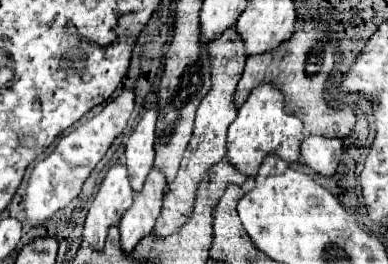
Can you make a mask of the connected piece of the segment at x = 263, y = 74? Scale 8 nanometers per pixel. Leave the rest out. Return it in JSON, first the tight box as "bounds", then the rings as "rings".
{"bounds":[233,22,355,138],"rings":[[[301,22],[299,32],[293,34],[285,46],[279,46],[277,50],[269,54],[257,54],[253,58],[247,58],[243,78],[239,80],[239,86],[235,90],[233,102],[239,110],[241,104],[247,100],[247,96],[263,82],[273,84],[279,88],[285,96],[285,110],[289,114],[295,114],[303,120],[305,130],[315,136],[327,136],[327,138],[345,138],[353,126],[355,126],[355,112],[351,108],[329,108],[323,100],[323,88],[329,78],[329,72],[335,64],[333,54],[333,42],[329,40],[329,32],[325,32],[323,24],[317,22]]]}

